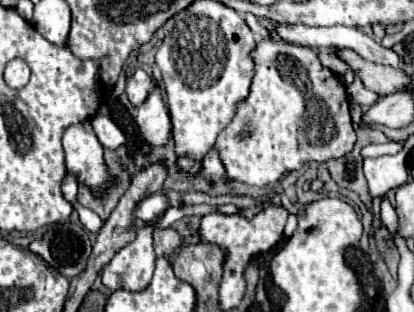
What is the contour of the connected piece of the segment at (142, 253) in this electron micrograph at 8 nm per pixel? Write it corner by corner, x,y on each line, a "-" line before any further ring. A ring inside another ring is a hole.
157,221
139,229
133,243
123,247
103,269
101,281
107,289
127,289
127,291
143,291
153,277
155,271
155,253
153,253
153,225

